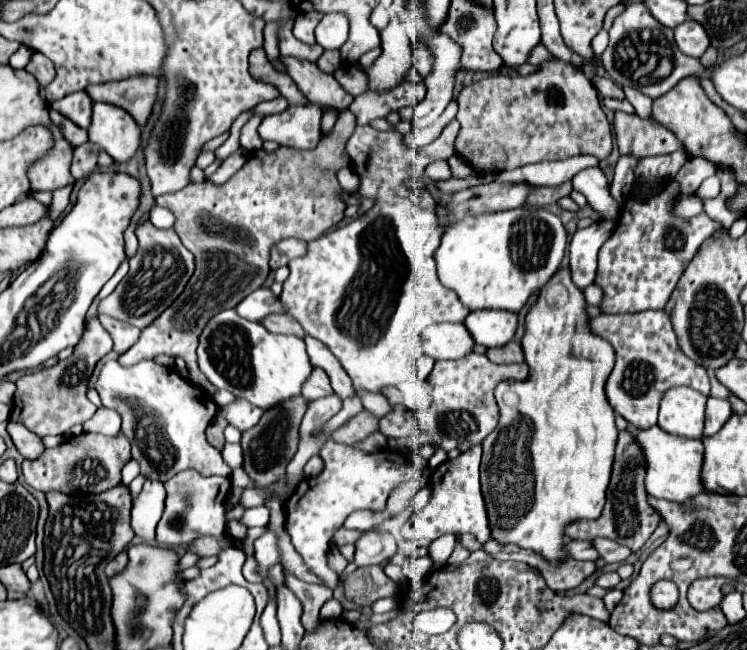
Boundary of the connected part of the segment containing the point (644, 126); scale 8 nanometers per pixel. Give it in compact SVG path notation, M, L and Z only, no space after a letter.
M615 112L615 134L621 154L647 158L663 156L681 150L681 142L673 138L671 130L665 130L653 118L639 118L637 114Z

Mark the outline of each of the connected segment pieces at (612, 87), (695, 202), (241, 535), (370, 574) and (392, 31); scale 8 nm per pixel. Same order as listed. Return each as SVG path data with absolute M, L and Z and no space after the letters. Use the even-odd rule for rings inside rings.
M595 74L595 86L597 90L603 94L603 96L609 96L609 98L617 98L617 100L625 100L625 94L623 90L609 78L603 78L603 76L597 76Z
M679 196L677 206L673 210L679 218L683 218L683 216L691 218L691 216L697 216L703 212L703 204L701 204L701 198L697 198L697 196Z
M231 520L227 522L227 532L237 538L237 540L245 540L247 538L247 528L243 524L239 524L239 520Z
M381 566L357 568L353 574L341 580L341 586L345 598L357 606L371 606L379 598L397 594L397 584L385 576Z
M391 18L389 24L379 30L381 34L381 56L375 64L365 70L369 76L369 90L387 90L397 86L413 64L413 42L407 38L401 22Z

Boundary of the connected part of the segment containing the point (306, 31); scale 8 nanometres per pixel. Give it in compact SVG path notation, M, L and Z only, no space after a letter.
M307 12L307 14L301 14L293 26L293 34L301 40L301 42L315 42L315 36L313 36L313 30L317 26L317 22L323 18L321 12Z

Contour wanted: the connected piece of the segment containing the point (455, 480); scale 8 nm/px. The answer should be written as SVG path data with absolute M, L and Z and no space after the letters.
M481 444L471 446L467 452L461 452L457 458L445 460L429 476L431 500L421 510L415 510L403 526L403 536L415 546L429 547L433 540L445 534L473 534L477 542L489 540L489 520L485 514L485 502L481 498L479 486L479 462L481 462Z

